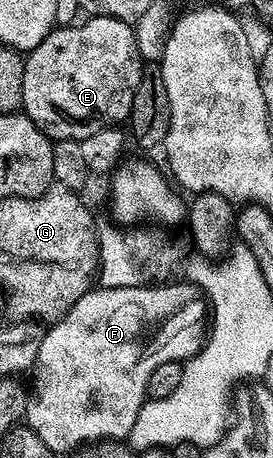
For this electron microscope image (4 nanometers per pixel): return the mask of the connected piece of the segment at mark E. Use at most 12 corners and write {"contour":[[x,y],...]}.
{"contour":[[58,27],[25,56],[22,111],[52,141],[130,118],[134,28]]}

